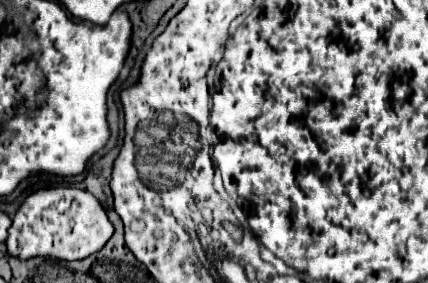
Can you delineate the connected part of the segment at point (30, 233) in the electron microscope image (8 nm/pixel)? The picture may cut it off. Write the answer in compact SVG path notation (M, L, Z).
M68 186L38 188L26 196L8 230L8 252L18 258L54 256L58 260L80 260L96 254L112 238L114 226L106 216L102 204L88 192Z

